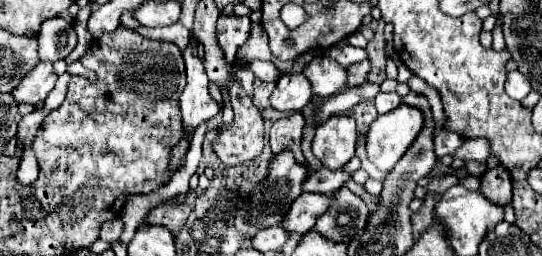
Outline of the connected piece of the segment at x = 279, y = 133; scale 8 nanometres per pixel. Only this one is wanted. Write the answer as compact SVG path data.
M300 112L276 120L270 130L270 148L274 154L280 154L282 150L290 150L294 158L298 158L298 164L308 168L308 162L300 148L302 128L304 128L304 116Z

